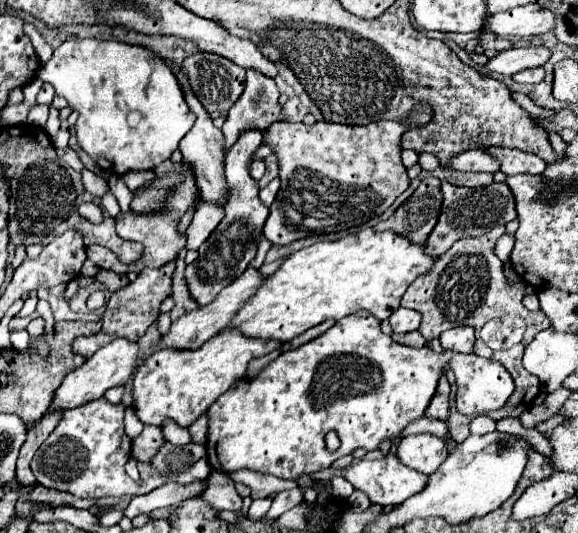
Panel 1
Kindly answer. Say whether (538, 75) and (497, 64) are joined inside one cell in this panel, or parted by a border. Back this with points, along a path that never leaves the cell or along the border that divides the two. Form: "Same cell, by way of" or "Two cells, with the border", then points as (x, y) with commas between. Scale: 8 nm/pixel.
Two cells, with the border (513, 77), (514, 74), (517, 74), (518, 72), (523, 72), (524, 70), (544, 67)

